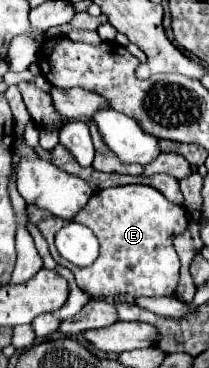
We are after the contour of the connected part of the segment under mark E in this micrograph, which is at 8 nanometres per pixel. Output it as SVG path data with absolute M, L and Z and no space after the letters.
M123 185L101 189L91 195L89 203L73 217L73 221L91 227L99 239L101 253L97 261L89 267L77 267L59 257L53 245L55 233L67 223L59 217L43 219L37 227L49 243L51 257L73 271L81 291L91 293L93 299L107 299L119 293L129 293L131 297L161 297L173 295L179 285L179 257L173 247L175 235L181 235L189 227L189 215L181 205L167 201L157 189L149 185Z

